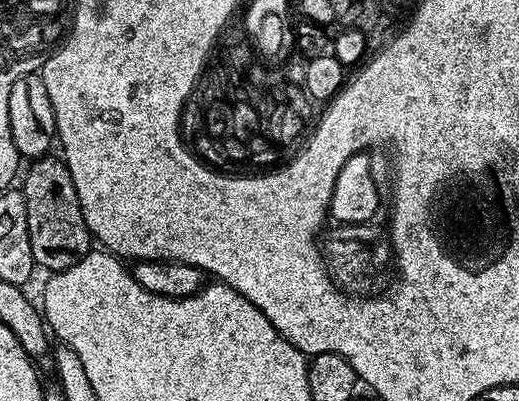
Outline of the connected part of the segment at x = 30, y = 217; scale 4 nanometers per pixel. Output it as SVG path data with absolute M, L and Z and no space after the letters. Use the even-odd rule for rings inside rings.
M47 154L32 160L29 168L23 171L25 184L19 187L27 201L27 229L31 237L33 262L38 268L46 267L49 273L75 265L75 261L91 250L91 236L87 221L83 221L81 198L75 191L75 181L71 181L64 158L53 158L52 154Z

